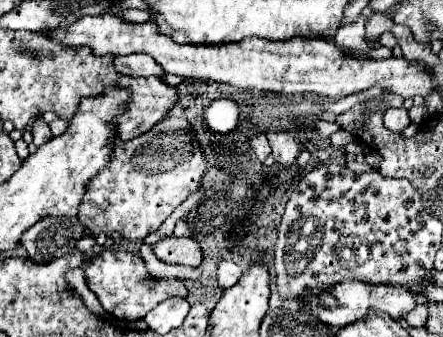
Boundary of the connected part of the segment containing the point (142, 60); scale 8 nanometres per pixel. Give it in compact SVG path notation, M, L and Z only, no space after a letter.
M131 54L125 55L125 57L117 57L115 59L115 69L119 69L119 73L123 75L131 75L131 77L149 77L149 75L155 75L155 77L165 77L165 71L163 67L145 54Z

